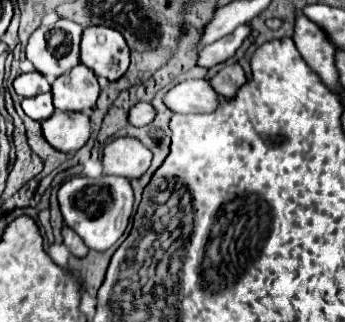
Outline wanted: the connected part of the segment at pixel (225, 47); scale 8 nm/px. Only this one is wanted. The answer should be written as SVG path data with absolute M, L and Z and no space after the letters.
M248 24L238 26L232 34L216 40L214 44L206 46L200 50L200 58L198 58L198 66L204 68L212 68L216 64L226 62L228 58L232 58L236 54L236 50L242 46L242 42L252 34L252 28Z

